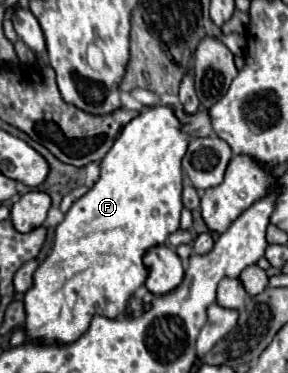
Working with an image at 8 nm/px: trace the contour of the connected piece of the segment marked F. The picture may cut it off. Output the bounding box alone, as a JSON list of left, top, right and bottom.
[24,105,188,343]

